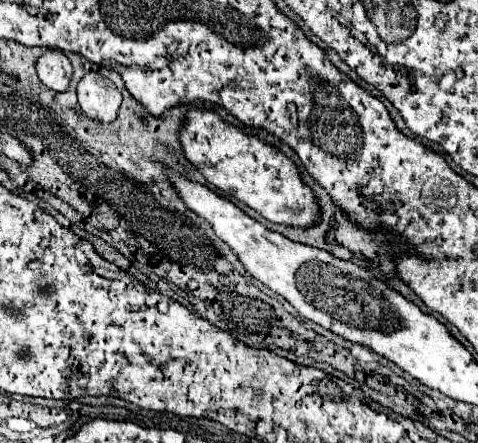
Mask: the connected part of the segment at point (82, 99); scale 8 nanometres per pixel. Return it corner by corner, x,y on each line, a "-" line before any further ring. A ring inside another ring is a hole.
89,73
79,81
77,97
85,115
105,124
116,119
122,103
122,95
115,85
99,73

